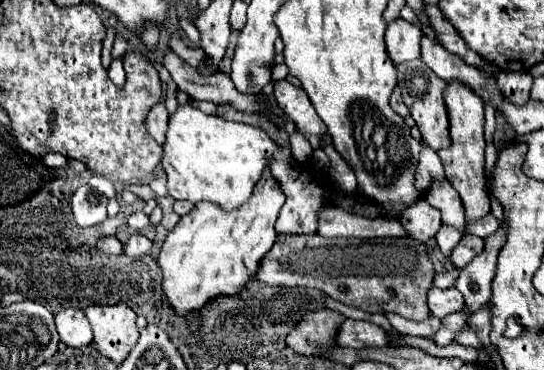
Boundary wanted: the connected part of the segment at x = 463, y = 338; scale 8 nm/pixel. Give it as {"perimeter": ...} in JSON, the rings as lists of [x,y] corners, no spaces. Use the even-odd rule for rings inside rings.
{"perimeter":[[[467,327],[467,329],[463,329],[457,337],[455,337],[455,341],[457,343],[461,343],[461,345],[473,345],[473,347],[481,347],[481,343],[477,341],[477,335],[475,335],[475,331],[471,329],[471,327]]]}

